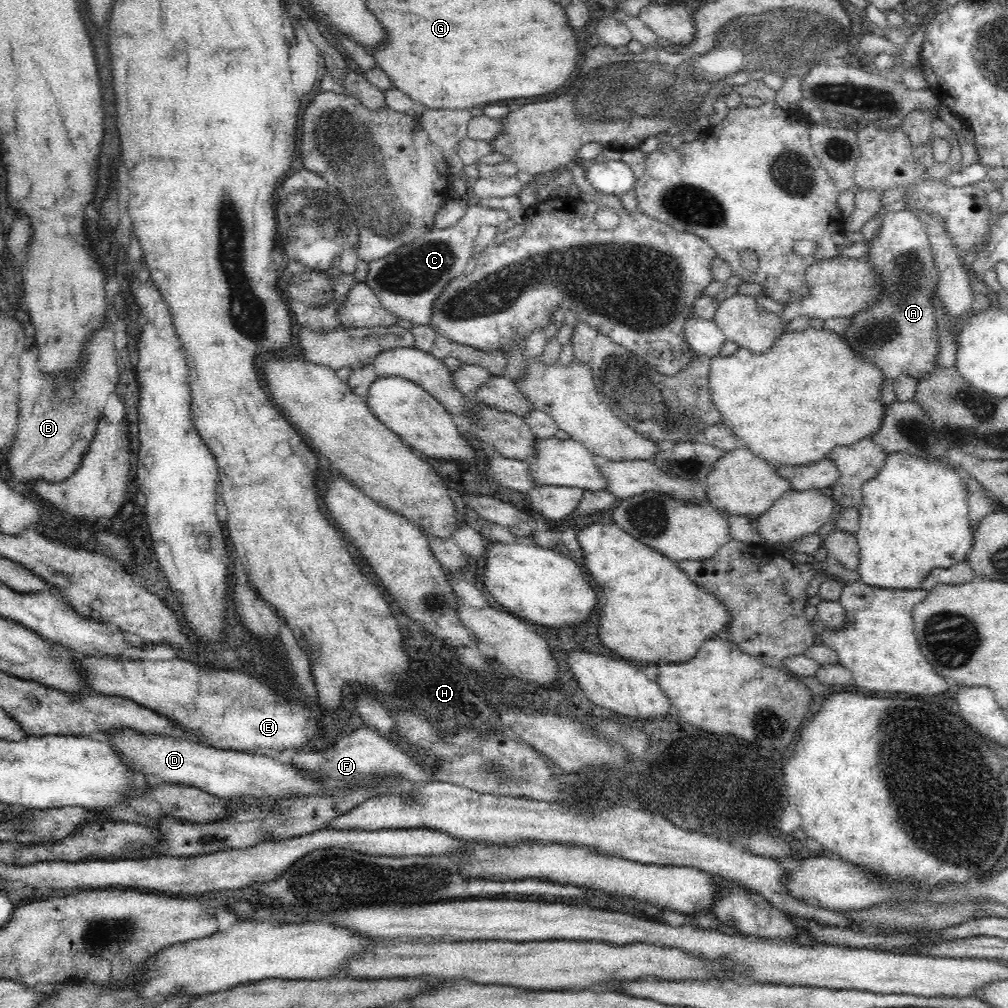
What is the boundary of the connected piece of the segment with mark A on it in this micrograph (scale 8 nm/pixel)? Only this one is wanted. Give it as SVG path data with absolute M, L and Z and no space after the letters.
M906 209L888 213L881 221L881 226L877 235L870 240L865 240L865 244L867 245L866 258L869 259L869 264L873 266L871 270L873 270L874 273L876 273L876 277L878 277L878 282L876 283L878 283L878 289L880 289L880 292L878 292L878 298L876 298L876 302L874 302L874 304L864 306L862 310L858 310L858 312L850 318L851 323L847 326L846 331L843 335L840 335L840 337L846 341L846 345L850 346L852 353L854 353L856 357L862 357L862 359L870 361L872 365L876 365L878 370L882 371L882 384L887 380L893 381L902 375L914 377L916 380L924 378L924 375L932 372L936 368L939 351L939 336L934 308L934 294L937 290L937 282L939 281L939 271L934 263L933 250L931 249L929 236L927 235L927 227L918 221L918 217L914 217L914 215Z

